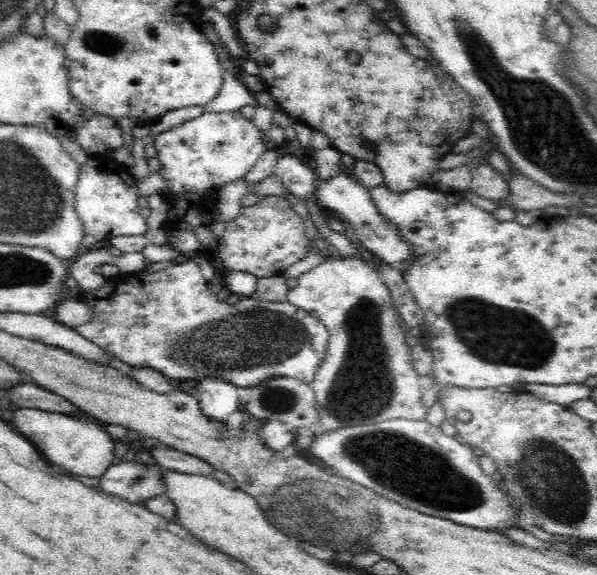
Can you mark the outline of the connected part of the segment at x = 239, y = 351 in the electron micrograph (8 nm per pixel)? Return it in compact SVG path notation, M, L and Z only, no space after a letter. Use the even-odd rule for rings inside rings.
M193 255L158 272L108 278L99 289L83 292L81 300L93 310L93 317L73 329L124 364L132 368L149 366L163 372L168 380L186 382L215 376L233 382L238 388L246 388L260 386L276 376L287 376L311 384L329 341L328 327L319 318L288 301L259 301L250 296L229 304L212 294L208 284Z

